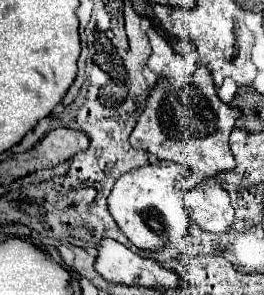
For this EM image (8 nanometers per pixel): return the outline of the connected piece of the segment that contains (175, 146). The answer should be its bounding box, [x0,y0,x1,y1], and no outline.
[131,67,239,221]

